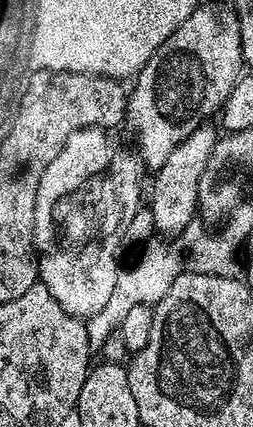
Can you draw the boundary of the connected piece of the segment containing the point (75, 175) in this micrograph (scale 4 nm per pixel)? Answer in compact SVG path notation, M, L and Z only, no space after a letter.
M99 127L81 128L76 134L72 134L72 138L68 138L68 142L64 142L64 150L60 150L60 154L56 154L56 158L52 158L52 162L48 162L48 170L44 170L46 184L40 184L36 194L35 249L46 250L55 243L55 205L78 188L89 184L94 177L99 177L108 167L112 155L112 147L110 148L110 140L106 136L109 135Z

